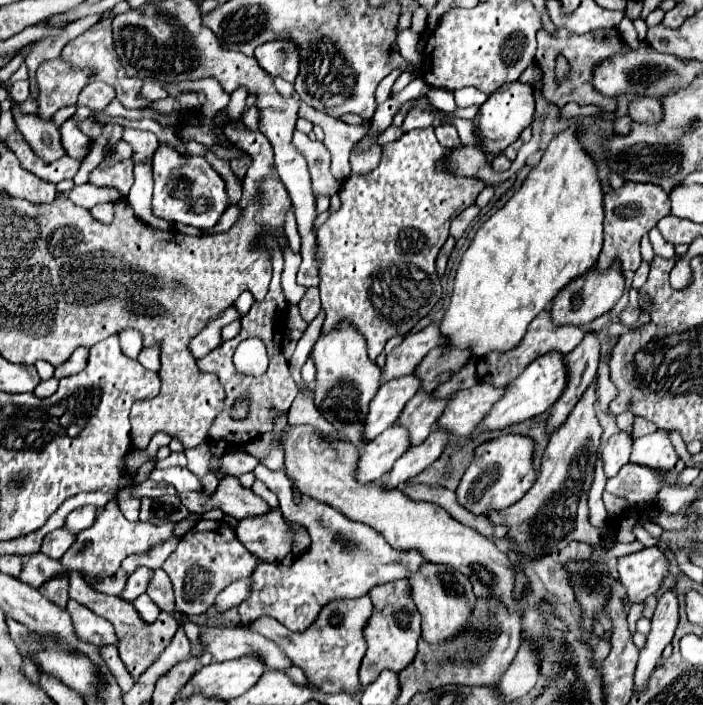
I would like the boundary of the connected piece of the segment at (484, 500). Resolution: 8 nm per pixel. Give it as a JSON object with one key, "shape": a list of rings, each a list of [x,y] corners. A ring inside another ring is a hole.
{"shape":[[[506,434],[478,446],[472,464],[456,488],[458,504],[474,516],[486,516],[494,510],[504,510],[516,504],[536,480],[536,470],[532,468],[532,448],[534,442],[518,434]]]}

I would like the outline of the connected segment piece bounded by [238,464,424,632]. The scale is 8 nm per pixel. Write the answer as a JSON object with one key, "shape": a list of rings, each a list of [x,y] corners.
{"shape":[[[258,464],[254,468],[254,478],[264,482],[280,498],[280,510],[288,520],[300,522],[308,528],[312,536],[312,546],[298,560],[294,560],[292,566],[260,564],[252,572],[252,594],[244,604],[238,606],[238,626],[250,626],[254,620],[270,616],[284,624],[290,632],[304,632],[304,628],[308,628],[316,620],[324,604],[332,600],[360,598],[368,594],[370,588],[374,588],[376,584],[386,584],[412,576],[420,568],[420,564],[424,564],[424,558],[418,552],[394,550],[384,540],[384,536],[372,532],[370,526],[352,522],[344,514],[322,502],[304,496],[300,504],[294,504],[292,482],[284,474],[284,470],[272,472],[266,466]]]}

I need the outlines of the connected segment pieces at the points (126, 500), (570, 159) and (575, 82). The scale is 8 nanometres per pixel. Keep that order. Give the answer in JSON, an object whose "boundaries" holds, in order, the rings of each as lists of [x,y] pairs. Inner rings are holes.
{"boundaries":[[[[128,478],[128,484],[124,484],[124,488],[122,488],[122,492],[118,494],[118,498],[120,498],[120,510],[124,512],[124,516],[126,516],[128,520],[136,522],[136,520],[138,520],[138,512],[140,512],[140,500],[136,500],[134,496],[128,496],[130,484],[132,484],[132,478]]],[[[576,128],[560,132],[550,142],[540,164],[528,174],[522,188],[504,208],[480,226],[470,248],[464,252],[456,270],[450,304],[440,320],[440,334],[446,338],[446,344],[470,350],[476,358],[486,356],[488,352],[508,352],[516,348],[524,338],[528,324],[550,306],[556,294],[576,276],[582,276],[582,272],[596,266],[604,242],[602,196],[602,186],[596,180],[596,166],[582,150]]],[[[558,28],[552,34],[540,30],[538,32],[538,54],[536,54],[536,64],[542,70],[544,76],[544,88],[542,88],[542,96],[546,102],[556,104],[558,108],[562,108],[568,102],[576,102],[580,106],[584,104],[596,104],[602,110],[608,112],[616,112],[618,108],[618,100],[608,100],[606,96],[600,96],[600,92],[596,92],[596,88],[592,88],[592,64],[596,64],[596,60],[604,60],[604,56],[612,56],[612,52],[624,52],[626,44],[622,40],[620,44],[620,32],[618,30],[592,30],[586,34],[574,34],[566,28]],[[564,56],[570,64],[570,72],[566,74],[566,78],[562,82],[556,80],[556,58]]]]}

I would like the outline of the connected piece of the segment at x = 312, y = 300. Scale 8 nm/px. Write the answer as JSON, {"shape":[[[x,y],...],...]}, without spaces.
{"shape":[[[308,288],[304,298],[300,300],[298,308],[300,308],[300,316],[306,322],[312,322],[320,312],[320,292],[318,292],[318,288]]]}

